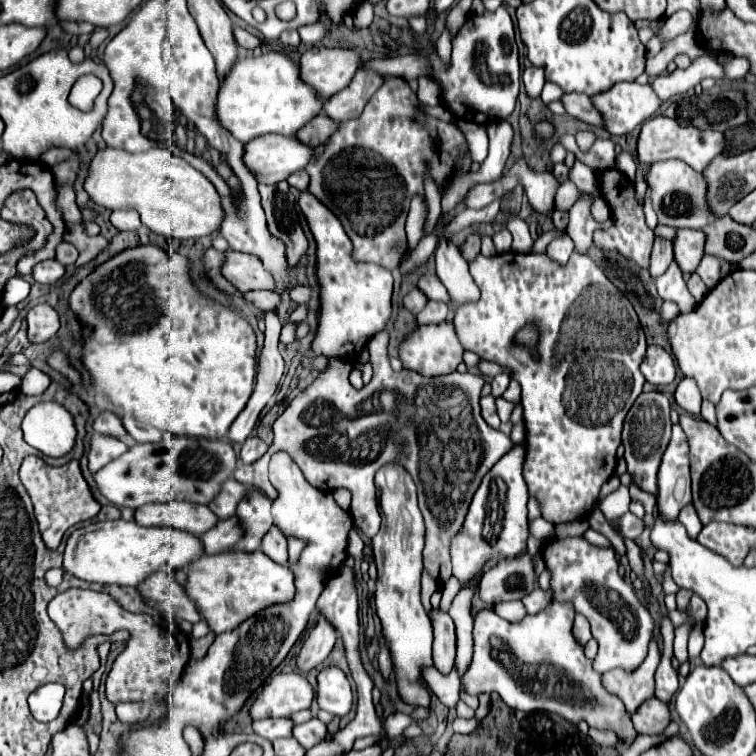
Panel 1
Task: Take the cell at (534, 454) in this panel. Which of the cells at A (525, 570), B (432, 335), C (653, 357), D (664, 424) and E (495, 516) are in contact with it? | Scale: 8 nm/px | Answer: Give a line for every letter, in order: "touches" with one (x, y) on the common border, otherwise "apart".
A: apart
B: touches (457, 336)
C: touches (641, 364)
D: touches (625, 417)
E: touches (522, 473)

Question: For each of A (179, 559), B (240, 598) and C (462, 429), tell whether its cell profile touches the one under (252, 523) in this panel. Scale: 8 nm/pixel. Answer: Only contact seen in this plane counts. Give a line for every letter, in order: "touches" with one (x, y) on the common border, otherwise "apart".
A: apart
B: touches (245, 551)
C: touches (262, 492)

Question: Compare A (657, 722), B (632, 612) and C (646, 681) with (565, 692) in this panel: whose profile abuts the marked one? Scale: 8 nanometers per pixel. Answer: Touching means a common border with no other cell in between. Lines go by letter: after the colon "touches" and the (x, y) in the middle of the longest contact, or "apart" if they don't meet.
A: touches (633, 724)
B: touches (566, 603)
C: touches (615, 694)

